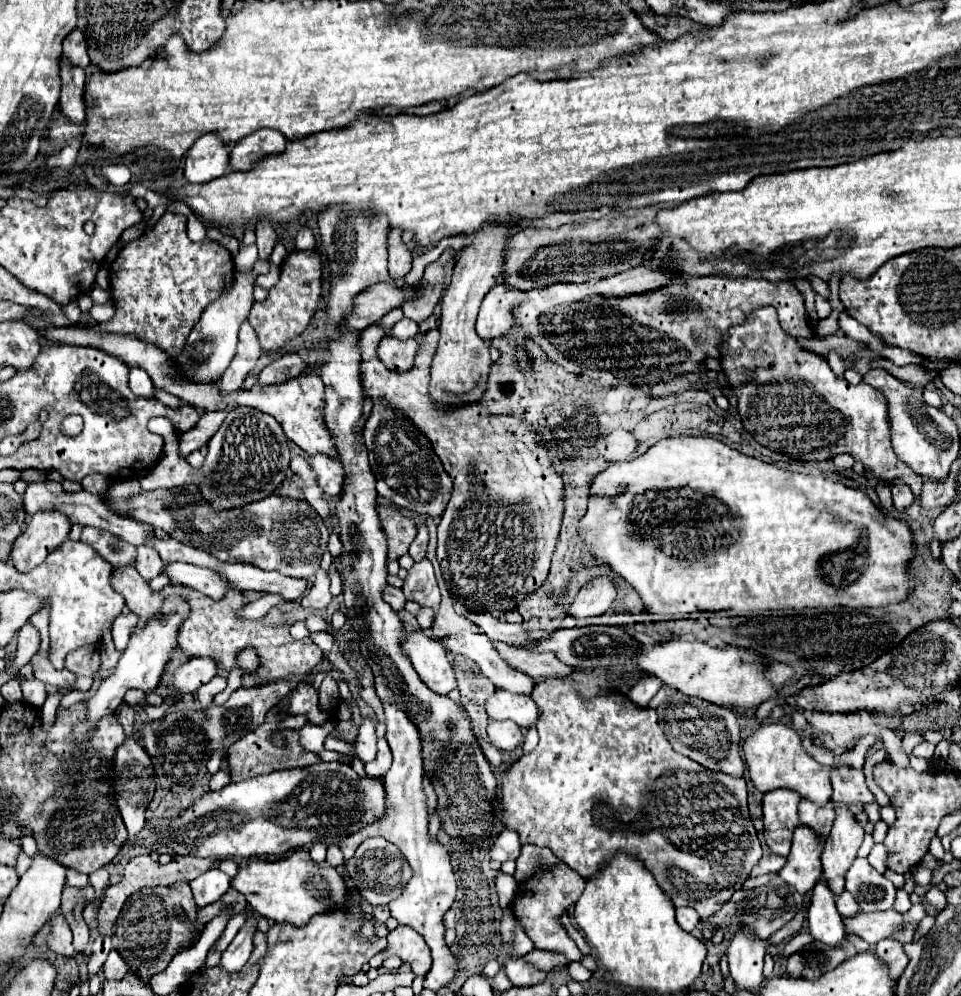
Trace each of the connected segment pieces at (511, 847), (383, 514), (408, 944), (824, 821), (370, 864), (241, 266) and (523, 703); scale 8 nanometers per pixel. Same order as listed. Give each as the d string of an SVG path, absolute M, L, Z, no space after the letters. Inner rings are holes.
M507 828L493 838L491 848L489 848L491 860L497 860L497 862L517 860L519 854L521 854L519 834L515 834L515 830L507 830Z
M377 506L379 512L379 520L381 520L381 528L385 532L387 538L387 558L389 560L399 560L403 554L407 554L409 544L413 542L415 534L417 534L417 526L413 520L405 518L399 510L395 510L393 506Z
M399 926L387 936L387 948L375 954L369 960L371 968L381 968L383 962L391 956L401 958L403 964L409 964L415 976L425 976L431 970L431 954L421 934L411 930L409 926Z
M803 798L799 802L799 820L801 820L801 824L809 826L811 830L815 830L823 838L827 838L827 834L831 832L833 820L835 820L835 806L833 806L833 802L827 802L825 806L817 806L811 800Z
M367 838L355 852L355 856L345 864L347 876L355 882L359 894L367 898L373 906L389 904L399 896L399 890L407 884L407 878L411 878L411 868L407 866L407 860L403 854L399 854L399 848L385 838Z
M255 244L251 246L240 246L239 253L234 257L235 268L241 273L250 272L257 259L258 249Z
M495 690L495 694L487 698L485 710L491 720L513 720L521 728L531 728L539 714L531 696L511 694L505 690Z

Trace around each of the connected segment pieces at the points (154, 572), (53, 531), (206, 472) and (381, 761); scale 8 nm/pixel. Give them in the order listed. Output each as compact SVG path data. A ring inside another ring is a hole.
M137 546L139 558L135 562L137 572L141 574L141 578L149 584L155 576L159 576L163 572L163 562L159 558L159 554L155 554L155 550L151 550L151 546Z
M59 512L35 514L27 524L25 532L13 542L11 562L19 572L31 572L39 566L47 554L59 548L69 536L71 522Z
M235 408L227 414L221 428L209 440L209 450L201 468L191 468L185 460L175 458L175 434L167 434L163 454L155 466L151 466L139 478L139 484L143 490L183 488L187 484L195 484L203 500L209 502L215 510L231 510L271 496L287 476L289 460L291 454L287 436L273 416L255 408Z
M378 740L377 748L377 758L373 762L365 764L365 772L371 778L383 778L391 766L391 750L387 740Z

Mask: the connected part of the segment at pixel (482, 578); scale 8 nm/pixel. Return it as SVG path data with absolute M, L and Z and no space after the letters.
M371 324L363 330L359 338L361 348L361 380L363 392L373 402L385 400L395 412L403 412L431 442L435 454L443 462L449 478L453 480L453 494L447 510L437 526L437 560L441 574L451 596L465 608L473 612L489 612L501 616L517 606L529 592L537 590L547 574L551 556L555 552L555 542L563 518L563 478L555 472L553 462L547 452L547 444L537 434L537 430L517 416L491 414L481 404L469 404L463 408L441 412L429 400L429 368L439 342L439 330L429 330L419 338L419 350L415 354L415 364L409 372L397 374L385 370L379 362L375 350L386 335L385 328Z

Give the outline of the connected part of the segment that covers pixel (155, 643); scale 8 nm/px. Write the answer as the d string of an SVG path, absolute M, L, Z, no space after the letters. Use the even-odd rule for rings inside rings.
M167 596L163 600L161 610L145 624L145 626L137 626L135 632L131 634L131 640L127 644L127 650L123 652L119 664L115 666L115 674L109 676L107 680L103 680L97 688L97 692L93 694L93 698L87 702L89 714L87 720L81 722L75 728L75 734L87 734L87 728L93 726L99 718L115 712L115 708L119 708L123 704L123 696L129 688L139 688L147 694L155 692L155 688L159 686L161 676L167 670L167 664L173 656L173 652L177 650L177 634L179 634L179 626L183 624L183 620L187 618L187 614L191 612L187 598L185 596Z

